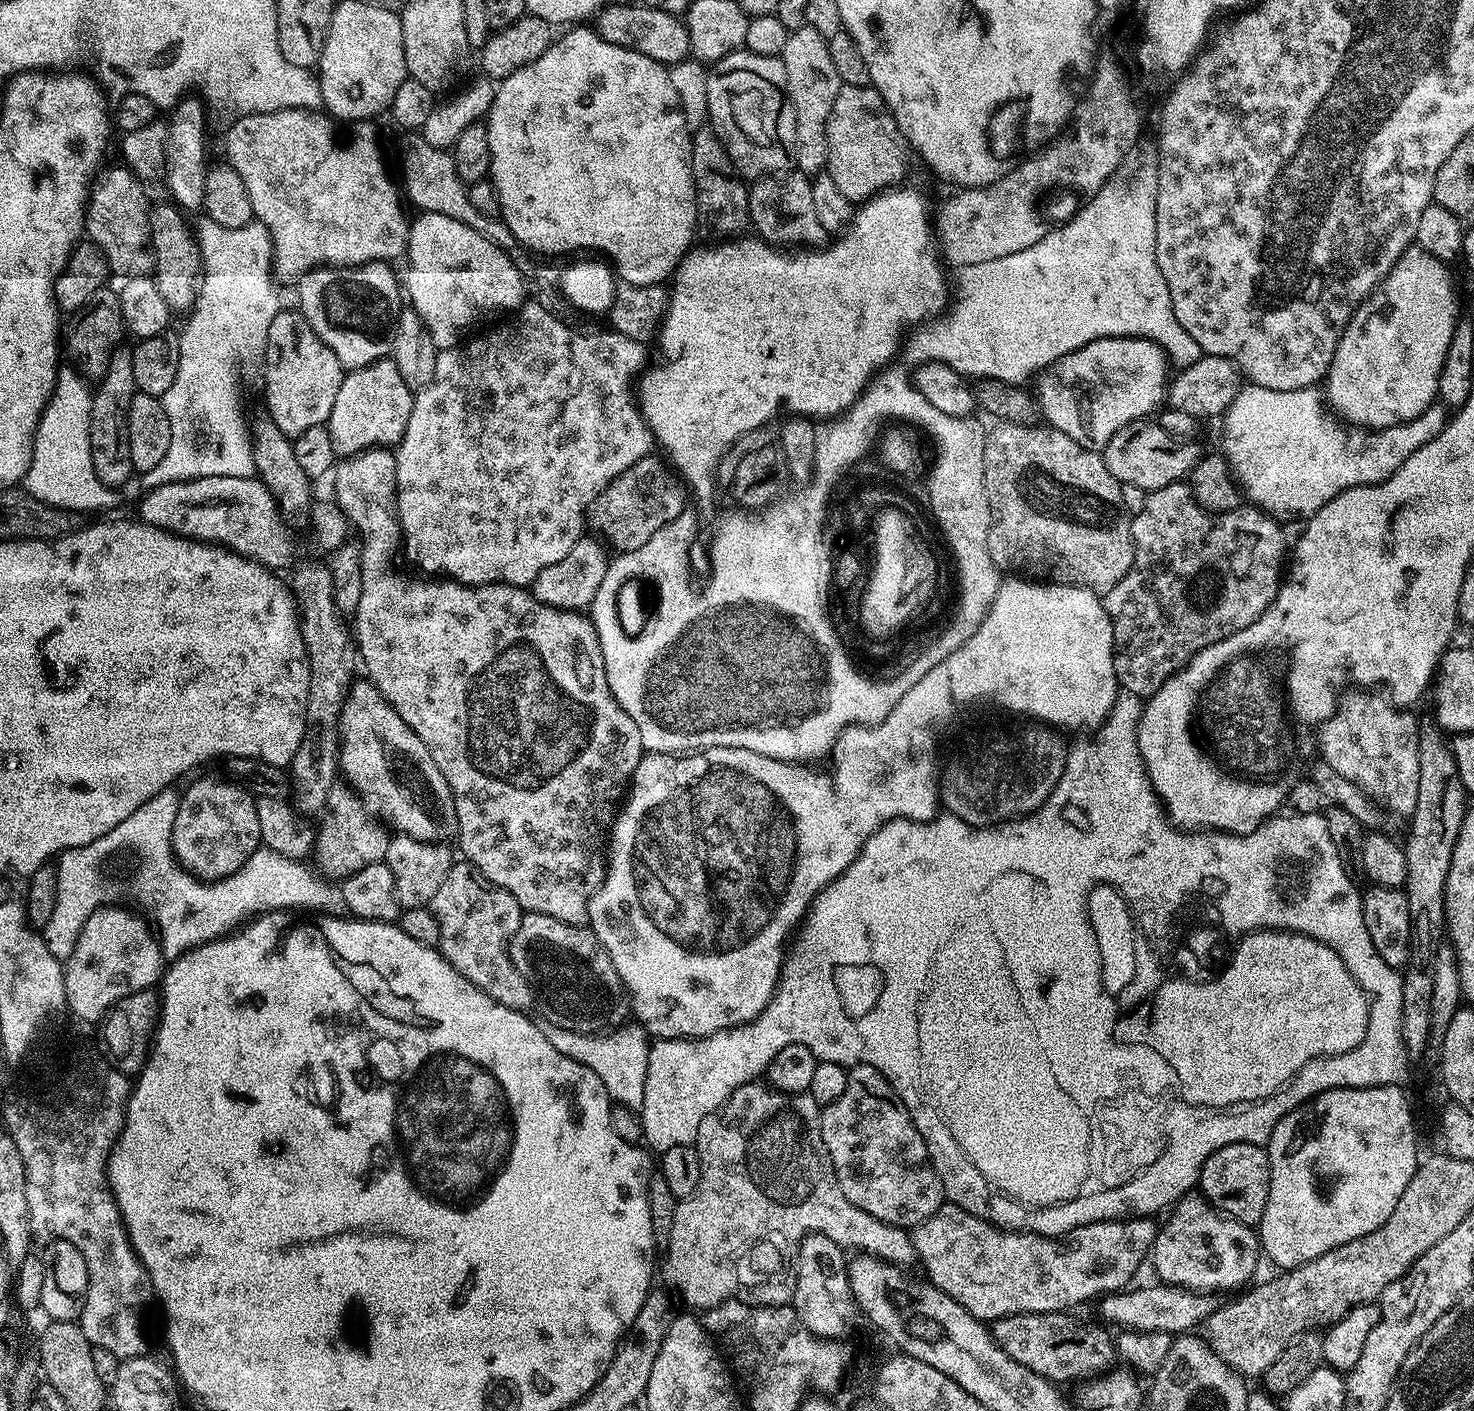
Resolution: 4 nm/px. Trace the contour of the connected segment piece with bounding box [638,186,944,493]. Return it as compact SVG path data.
M904 186L899 190L882 192L870 200L863 201L855 209L851 224L833 248L828 246L823 250L800 250L797 251L800 252L797 256L783 256L782 253L772 249L775 247L771 243L759 238L753 238L753 240L736 238L731 242L717 245L718 248L698 249L697 247L689 251L688 255L680 261L680 267L674 273L676 290L673 289L668 311L658 331L660 348L664 351L664 360L668 365L665 368L649 367L639 377L638 407L648 422L648 428L652 431L655 443L659 447L661 444L672 455L671 463L680 466L679 473L691 487L693 484L693 489L697 493L704 488L714 488L716 464L724 452L747 431L754 430L773 419L779 408L785 408L785 413L788 414L809 418L828 418L845 411L856 401L858 395L876 374L874 372L895 352L900 331L907 324L917 325L922 320L921 316L932 313L940 304L940 295L944 292L944 276L936 269L937 255L935 258L928 252L928 236L930 240L930 222L929 219L927 222L924 214L924 200L918 193L911 192L908 186Z

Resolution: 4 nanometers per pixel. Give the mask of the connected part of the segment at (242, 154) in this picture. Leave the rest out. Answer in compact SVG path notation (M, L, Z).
M287 108L270 114L254 114L241 116L231 121L228 137L224 144L228 147L227 163L246 182L246 194L250 194L252 215L259 223L266 226L272 239L272 263L275 275L303 277L309 272L315 272L321 266L330 268L355 268L358 264L375 264L377 262L392 262L395 256L403 257L408 246L408 229L410 216L404 213L405 201L402 199L401 189L392 181L388 168L384 165L384 156L380 153L380 140L376 137L373 125L368 122L352 122L341 126L333 117L320 110L311 108Z

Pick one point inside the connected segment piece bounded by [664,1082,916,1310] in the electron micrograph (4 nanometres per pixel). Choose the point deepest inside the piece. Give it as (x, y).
(767, 1180)

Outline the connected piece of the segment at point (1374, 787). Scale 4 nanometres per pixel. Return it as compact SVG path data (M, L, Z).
M1352 690L1348 697L1336 704L1334 711L1322 724L1320 731L1319 755L1326 763L1357 785L1369 798L1373 805L1385 808L1396 816L1411 817L1414 806L1418 802L1418 731L1417 717L1412 717L1408 710L1393 706L1387 699L1371 696L1368 690Z

